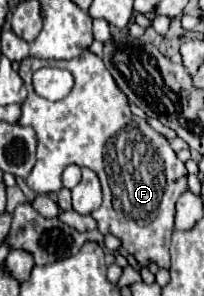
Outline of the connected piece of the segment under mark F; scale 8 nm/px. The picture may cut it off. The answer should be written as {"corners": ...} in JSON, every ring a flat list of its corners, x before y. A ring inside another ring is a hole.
{"corners":[[88,49,82,51,80,57,74,57,70,61,44,61,44,59,28,57,20,63,20,77,28,89,28,97,22,103,22,115,18,123,24,127,32,127,36,131,36,141,38,141,36,165,26,179,28,187,38,194,59,192,63,188,62,172,68,165,76,164,94,169,100,177,102,193,104,193,104,201,100,209,90,213,98,223,98,231,102,235,110,233,118,237,122,241,122,247,128,253,132,253,138,259,138,263,146,265,148,261,154,261,158,267,168,269,170,267,170,235,174,231,174,203,188,189,186,167,170,149,168,141,160,133,156,133,146,121,132,121,126,95,118,89,110,71,104,67,102,59,96,57],[42,67,60,67,72,73,74,87,68,97,64,97,62,101,48,101,34,93,32,73]]}

